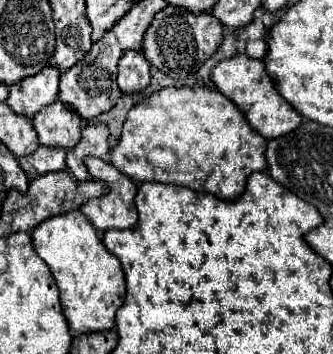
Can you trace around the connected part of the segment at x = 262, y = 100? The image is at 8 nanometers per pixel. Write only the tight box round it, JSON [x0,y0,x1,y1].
[210,55,302,139]

